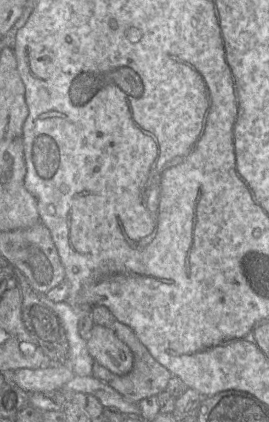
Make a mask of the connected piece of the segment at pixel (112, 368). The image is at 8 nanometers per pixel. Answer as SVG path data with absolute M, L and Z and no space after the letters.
M94 324L86 342L94 361L113 374L123 376L132 369L133 354L113 330Z

